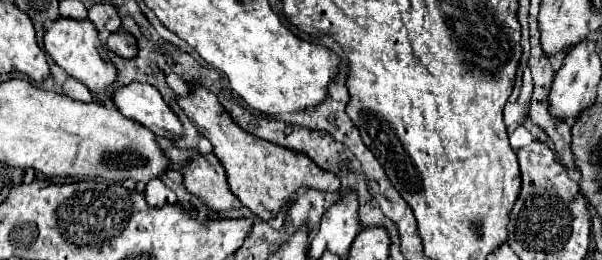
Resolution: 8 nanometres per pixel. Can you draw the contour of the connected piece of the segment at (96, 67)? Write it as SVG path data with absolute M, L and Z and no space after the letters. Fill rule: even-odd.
M59 18L51 24L45 32L45 50L49 56L73 78L77 78L81 84L85 84L95 94L105 94L115 88L117 80L117 68L113 68L111 60L107 60L99 50L103 50L103 44L97 38L97 28L91 20L71 20L71 18Z

